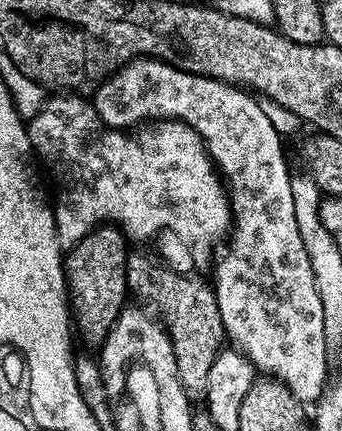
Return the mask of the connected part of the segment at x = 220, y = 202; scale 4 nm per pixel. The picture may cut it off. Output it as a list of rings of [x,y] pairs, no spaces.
[[[56,93],[56,96],[45,98],[44,107],[32,120],[27,124],[28,136],[32,142],[32,150],[35,158],[44,162],[46,170],[52,174],[52,179],[56,182],[56,199],[54,195],[54,210],[56,213],[56,232],[58,233],[58,241],[61,248],[67,249],[73,247],[78,241],[82,241],[82,237],[86,237],[86,233],[90,233],[94,228],[101,225],[115,225],[124,232],[129,240],[135,239],[152,239],[155,235],[160,235],[165,231],[168,235],[173,235],[180,243],[192,247],[192,255],[196,259],[204,259],[208,255],[208,250],[215,245],[216,242],[223,240],[229,234],[232,225],[232,205],[228,202],[228,192],[225,184],[222,182],[222,176],[212,161],[208,148],[204,146],[204,140],[200,134],[193,129],[187,127],[184,123],[174,119],[166,119],[163,121],[153,122],[151,125],[145,126],[145,131],[137,130],[135,132],[136,139],[132,133],[125,133],[123,130],[108,127],[100,119],[100,114],[91,102],[80,93]]]

